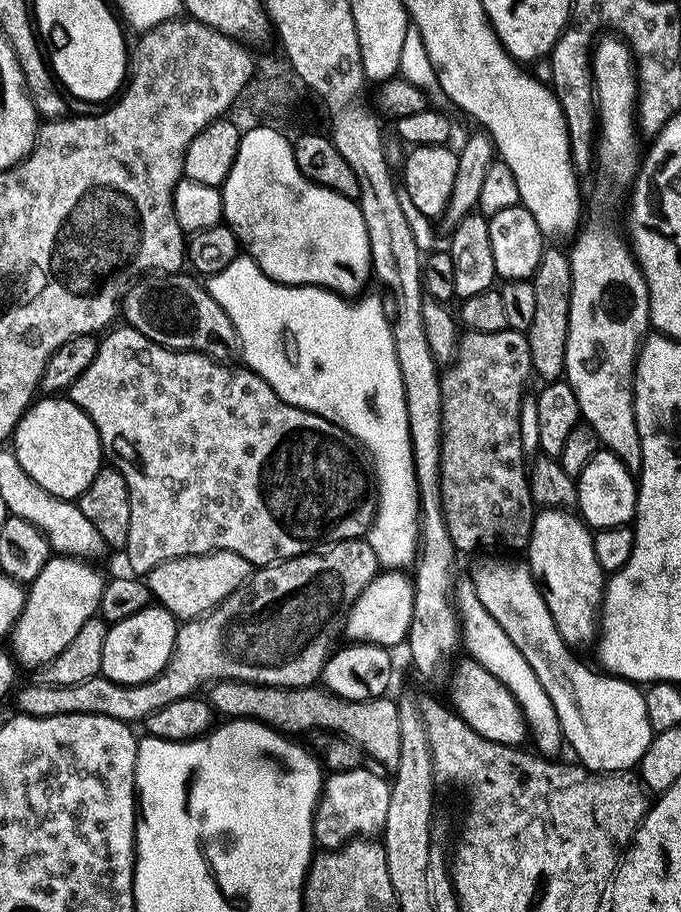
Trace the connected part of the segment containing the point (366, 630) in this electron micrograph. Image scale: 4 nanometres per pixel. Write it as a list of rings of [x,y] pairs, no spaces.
[[[388,570],[373,580],[365,592],[356,600],[351,608],[347,609],[348,621],[344,624],[344,632],[349,636],[349,641],[357,644],[377,644],[379,648],[396,650],[399,644],[403,645],[412,630],[412,619],[414,618],[414,606],[416,605],[416,585],[411,579],[408,580],[403,571]]]

